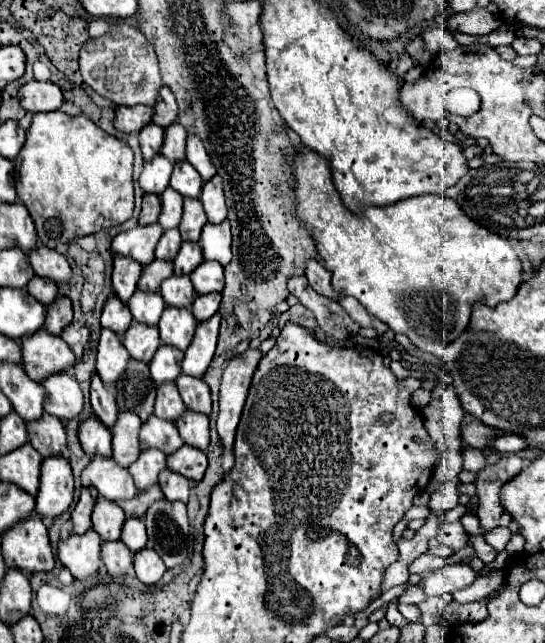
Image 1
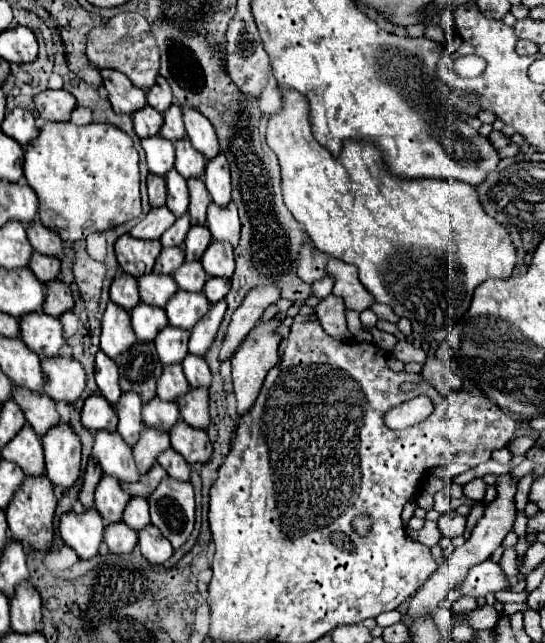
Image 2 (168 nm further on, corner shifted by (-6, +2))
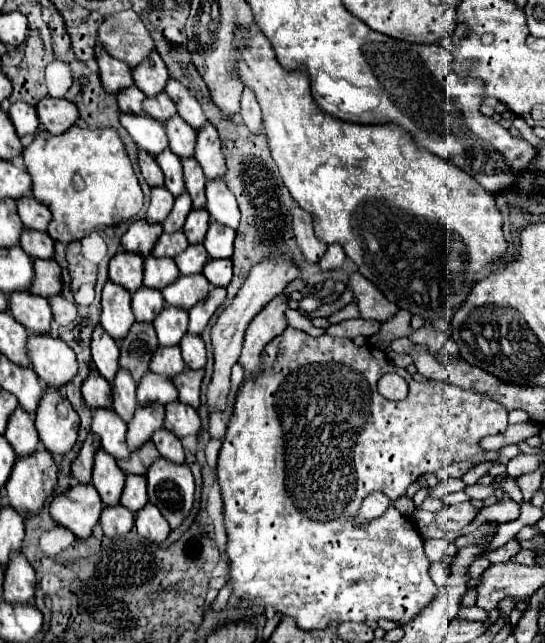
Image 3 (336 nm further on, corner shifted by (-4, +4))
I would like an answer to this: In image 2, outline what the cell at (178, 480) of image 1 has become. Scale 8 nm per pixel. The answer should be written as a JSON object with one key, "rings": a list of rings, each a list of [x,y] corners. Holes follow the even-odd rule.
{"rings":[[[172,448],[158,456],[158,464],[168,472],[170,478],[182,480],[182,482],[190,480],[190,466],[188,466],[188,462],[178,452],[174,452]]]}

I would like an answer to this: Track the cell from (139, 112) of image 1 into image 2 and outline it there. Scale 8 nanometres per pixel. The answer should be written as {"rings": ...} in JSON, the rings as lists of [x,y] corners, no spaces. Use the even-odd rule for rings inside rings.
{"rings":[[[102,70],[104,88],[108,90],[110,104],[114,112],[132,116],[134,112],[142,110],[146,106],[146,92],[132,86],[132,82],[118,70]]]}

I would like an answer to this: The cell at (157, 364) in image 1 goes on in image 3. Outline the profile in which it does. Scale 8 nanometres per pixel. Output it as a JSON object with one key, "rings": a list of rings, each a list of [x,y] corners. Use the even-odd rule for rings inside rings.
{"rings":[[[164,306],[154,318],[154,328],[162,346],[176,346],[188,330],[188,312],[176,310],[174,306]]]}

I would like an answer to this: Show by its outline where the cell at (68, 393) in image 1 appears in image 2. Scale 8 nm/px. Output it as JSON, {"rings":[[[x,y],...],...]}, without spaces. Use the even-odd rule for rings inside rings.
{"rings":[[[50,358],[42,360],[44,392],[54,402],[74,404],[86,386],[86,374],[78,360],[74,358]]]}

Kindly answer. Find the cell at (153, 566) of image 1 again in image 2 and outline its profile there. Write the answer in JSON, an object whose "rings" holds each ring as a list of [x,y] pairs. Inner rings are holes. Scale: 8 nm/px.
{"rings":[[[152,524],[146,526],[142,532],[138,532],[138,544],[140,544],[142,556],[150,564],[164,564],[164,562],[168,562],[168,558],[174,552],[172,546],[170,546],[170,542]]]}

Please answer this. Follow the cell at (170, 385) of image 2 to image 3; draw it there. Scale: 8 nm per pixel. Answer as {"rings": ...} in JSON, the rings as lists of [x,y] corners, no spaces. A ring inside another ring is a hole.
{"rings":[[[158,346],[156,354],[152,356],[152,362],[150,362],[152,372],[168,376],[168,378],[180,374],[184,368],[186,368],[186,364],[182,360],[180,346],[172,346],[172,348],[170,346]]]}

